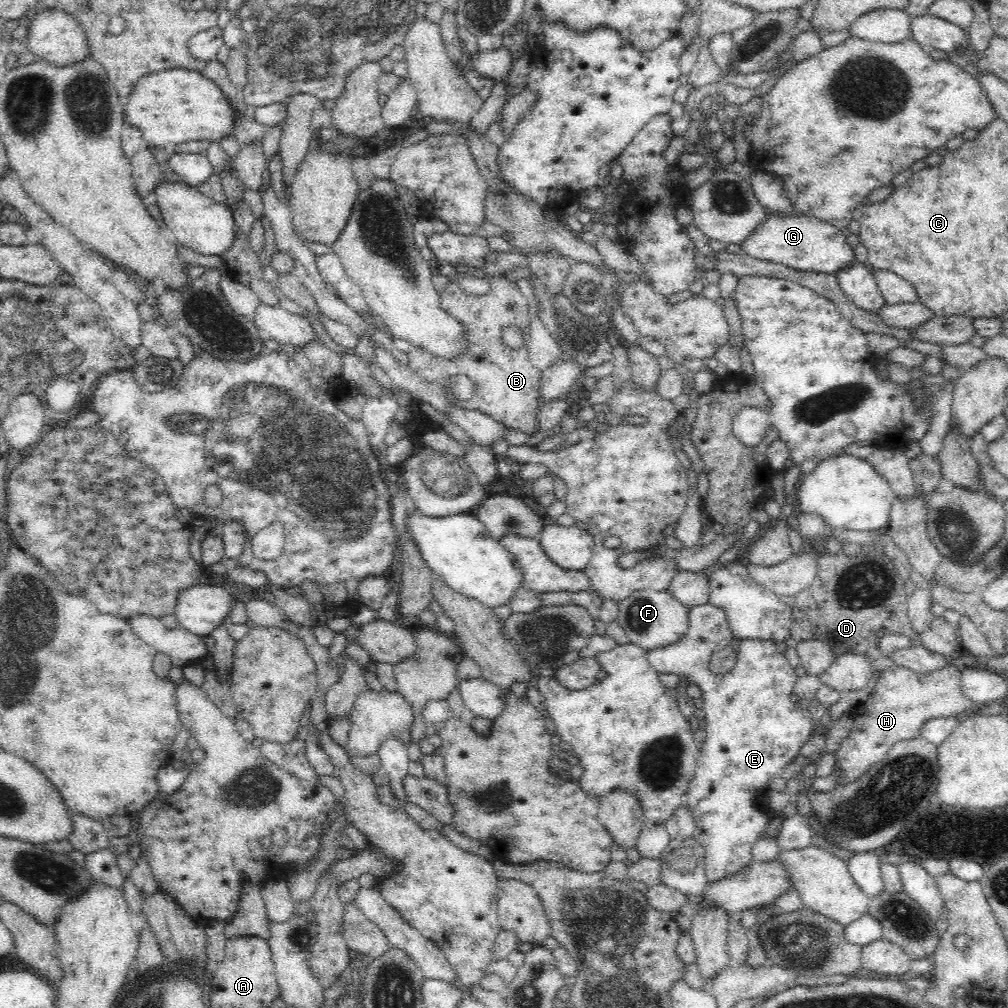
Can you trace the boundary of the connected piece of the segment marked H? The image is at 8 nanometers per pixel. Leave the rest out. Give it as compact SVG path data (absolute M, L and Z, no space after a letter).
M950 664L926 674L916 674L898 665L880 671L880 676L874 680L872 694L862 708L862 716L854 716L848 736L838 744L838 750L833 752L836 757L833 773L839 776L839 784L852 782L862 776L872 764L884 758L892 744L898 740L918 737L927 720L978 711L981 705L975 706L962 693L960 680L961 671Z

